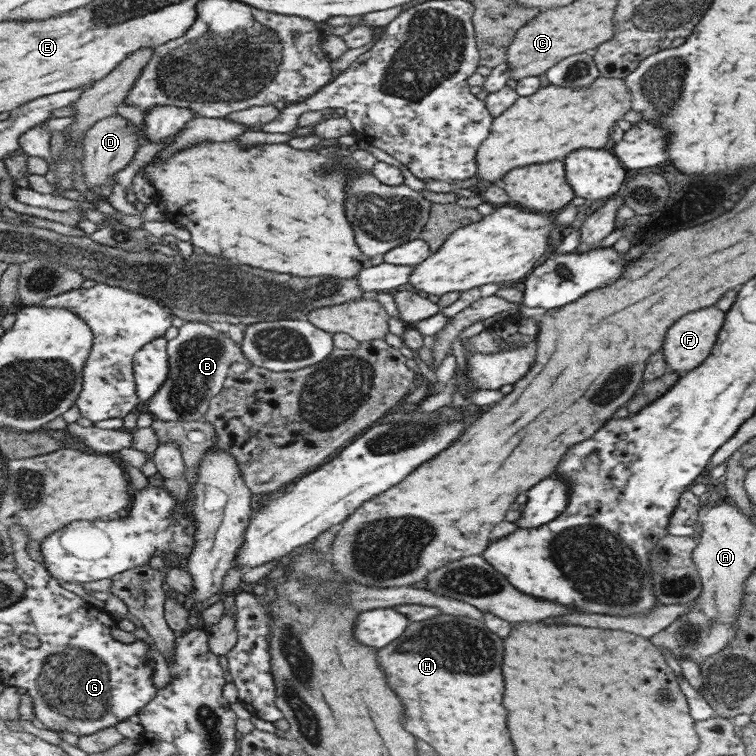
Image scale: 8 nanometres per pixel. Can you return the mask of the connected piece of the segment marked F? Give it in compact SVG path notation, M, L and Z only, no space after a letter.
M715 306L701 308L697 312L689 312L687 316L679 318L667 332L665 332L665 342L663 342L663 354L665 363L671 371L684 374L691 369L701 365L709 356L709 351L713 348L717 338L717 333L724 321L724 312L717 310Z

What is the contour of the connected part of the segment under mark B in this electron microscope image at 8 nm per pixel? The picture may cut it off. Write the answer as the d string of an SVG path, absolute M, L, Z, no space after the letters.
M187 321L185 324L183 324L174 334L169 337L168 342L168 353L170 356L170 366L171 366L171 372L169 375L169 378L167 379L167 382L161 387L161 390L152 397L151 400L148 402L148 412L154 416L154 419L159 420L165 420L165 422L197 422L197 420L202 420L205 415L208 414L209 409L211 408L211 402L212 400L219 394L221 394L221 391L225 388L225 382L227 382L229 375L231 374L231 369L229 366L233 363L244 363L245 362L245 355L244 350L242 348L242 344L235 343L229 335L225 332L221 332L219 330L215 330L215 328L212 328L211 326L205 324L205 322L197 322L197 321Z

